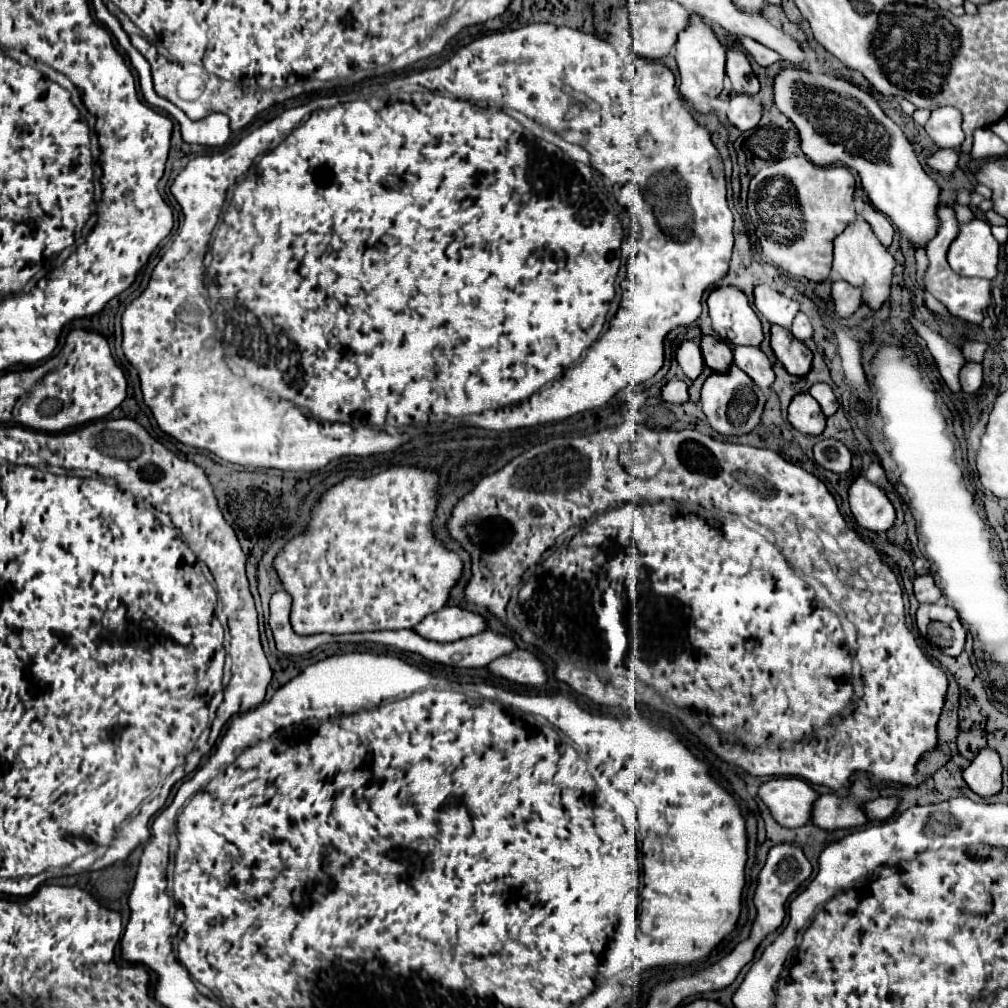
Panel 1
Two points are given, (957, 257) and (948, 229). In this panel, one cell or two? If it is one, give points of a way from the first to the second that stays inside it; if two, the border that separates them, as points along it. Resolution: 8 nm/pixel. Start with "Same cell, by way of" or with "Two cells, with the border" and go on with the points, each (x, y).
Two cells, with the border (959, 224), (958, 236), (954, 239), (947, 252), (947, 260), (951, 270), (964, 277), (991, 280)

